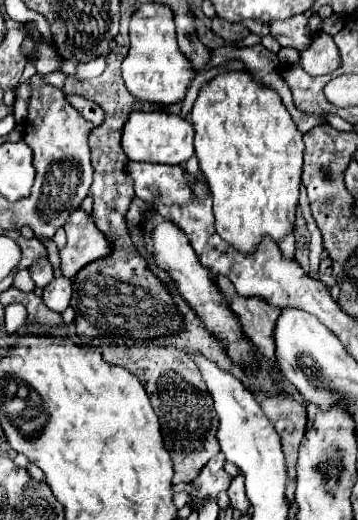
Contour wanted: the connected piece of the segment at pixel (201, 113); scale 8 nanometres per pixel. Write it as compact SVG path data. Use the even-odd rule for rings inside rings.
M223 73L201 87L191 111L191 123L195 127L195 155L213 197L217 233L241 253L255 253L265 237L279 243L293 233L301 187L303 141L279 95L257 83L249 73Z

